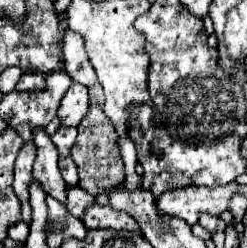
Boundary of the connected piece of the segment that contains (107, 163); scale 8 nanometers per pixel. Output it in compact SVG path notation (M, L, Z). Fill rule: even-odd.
M94 85L88 87L90 91L90 113L84 117L84 121L78 127L78 141L72 147L72 159L78 167L78 185L86 189L92 197L96 197L106 187L116 187L124 181L124 163L120 157L120 151L116 147L116 131L112 131L112 125L108 125L108 117L104 115L104 95L102 87Z

